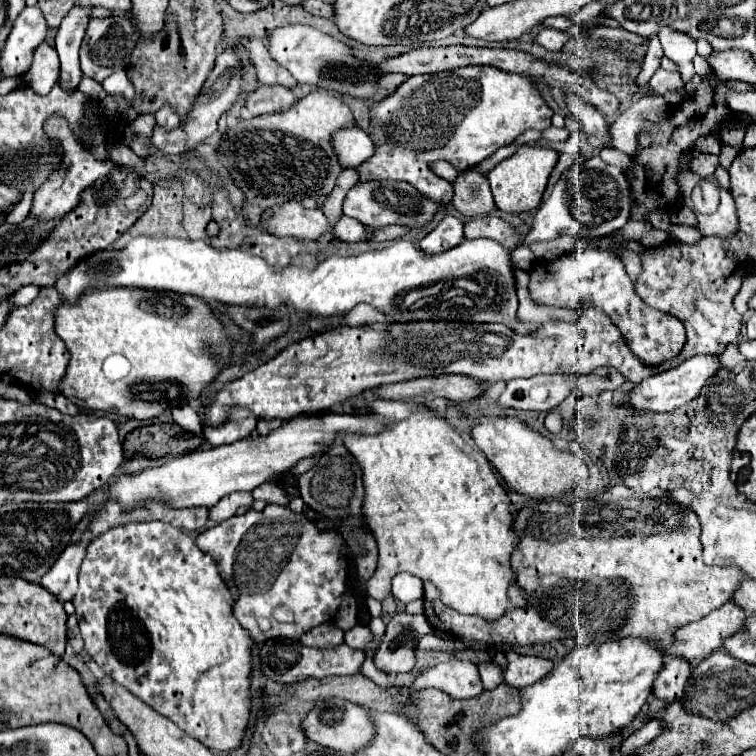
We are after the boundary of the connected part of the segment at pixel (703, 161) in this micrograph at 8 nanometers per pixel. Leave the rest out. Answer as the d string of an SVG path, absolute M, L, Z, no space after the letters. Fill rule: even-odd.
M699 153L699 155L691 161L691 171L697 173L701 179L711 177L717 167L719 167L719 157L717 157L717 155L709 155L709 153Z

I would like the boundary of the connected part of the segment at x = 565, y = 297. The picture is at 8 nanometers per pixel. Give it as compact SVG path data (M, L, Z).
M581 249L581 251L565 253L557 259L547 261L547 263L535 261L531 271L529 271L529 277L531 277L529 293L537 305L551 305L551 307L563 307L563 309L579 311L579 307L583 307L585 301L591 301L595 305L595 309L599 309L607 317L611 317L611 321L621 329L623 337L629 341L631 351L649 365L661 365L663 361L677 357L685 345L685 327L675 317L661 313L657 309L651 309L647 303L643 303L643 299L639 299L639 295L635 295L635 285L627 277L625 265L617 253L603 251L603 249L601 251L599 249Z

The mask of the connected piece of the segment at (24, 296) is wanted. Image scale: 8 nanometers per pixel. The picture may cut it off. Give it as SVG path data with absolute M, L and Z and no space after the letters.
M27 285L27 287L21 287L11 299L9 299L9 309L15 309L15 307L25 307L27 303L31 303L35 297L37 297L39 289L35 285Z

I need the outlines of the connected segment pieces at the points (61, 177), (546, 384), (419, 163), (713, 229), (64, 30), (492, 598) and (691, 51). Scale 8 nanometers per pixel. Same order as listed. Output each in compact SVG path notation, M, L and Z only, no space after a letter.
M53 115L51 119L47 119L47 135L61 147L63 155L67 155L67 163L63 163L63 171L51 175L51 179L47 179L47 183L43 183L43 187L35 191L31 217L61 219L63 215L67 215L71 209L79 205L79 197L83 189L93 185L99 177L107 177L111 169L117 169L117 165L111 161L99 163L99 159L91 159L91 153L83 151L83 145L75 139L75 135L71 135L71 127L67 127L67 119L63 119L61 115Z
M535 375L529 379L513 379L497 399L505 409L551 411L577 387L577 375Z
M469 65L433 75L407 77L393 95L369 107L369 135L375 143L375 155L357 167L357 175L361 183L373 179L407 181L415 185L425 197L449 203L454 194L453 187L445 186L441 177L431 173L431 161L447 159L457 169L475 167L491 153L495 153L499 147L511 145L525 129L547 129L551 125L551 117L551 107L543 101L539 91L535 91L529 77L505 73L495 67Z
M719 187L719 191L721 191L719 209L711 215L703 215L703 213L695 213L695 215L699 219L699 231L705 237L715 235L721 239L731 239L731 235L735 235L735 231L739 231L735 201L727 189Z
M73 7L55 37L55 49L61 57L61 77L59 85L65 87L65 91L75 91L83 73L79 69L79 47L87 31L87 23L91 19L93 7Z
M423 409L411 413L409 419L391 423L379 435L343 435L345 447L353 453L363 469L365 501L363 513L373 525L379 545L379 565L367 581L367 595L383 601L391 594L391 581L397 573L407 571L437 587L441 601L465 615L479 615L495 621L513 607L527 607L527 593L515 583L511 569L511 553L517 549L519 537L513 531L513 503L499 485L495 471L481 451L475 451L465 439L443 419L431 419Z
M663 25L659 29L659 41L661 41L663 49L665 49L665 55L679 65L679 73L687 81L685 93L691 95L693 87L689 85L689 77L693 75L691 61L697 55L697 51L695 51L695 39L691 35L681 35L681 31L675 31L673 27Z

